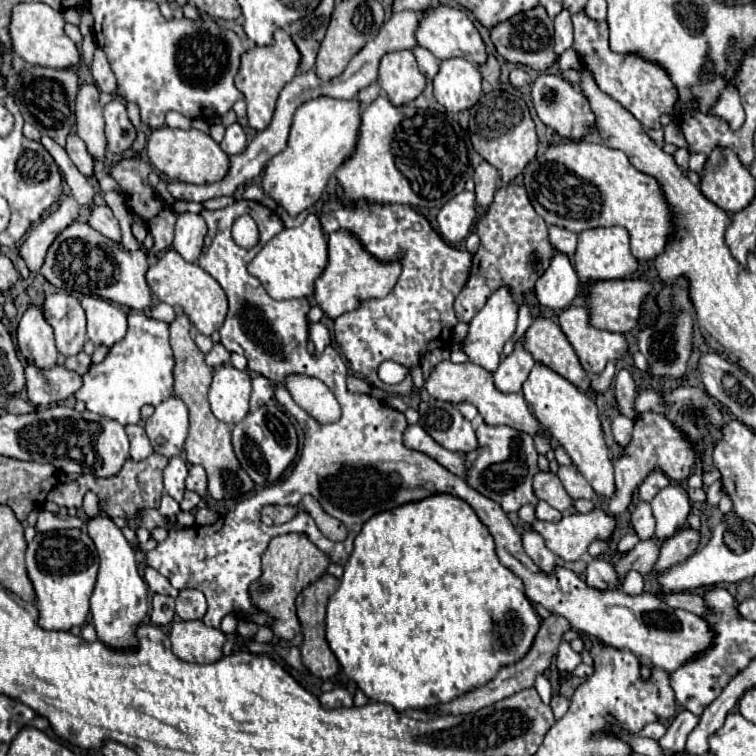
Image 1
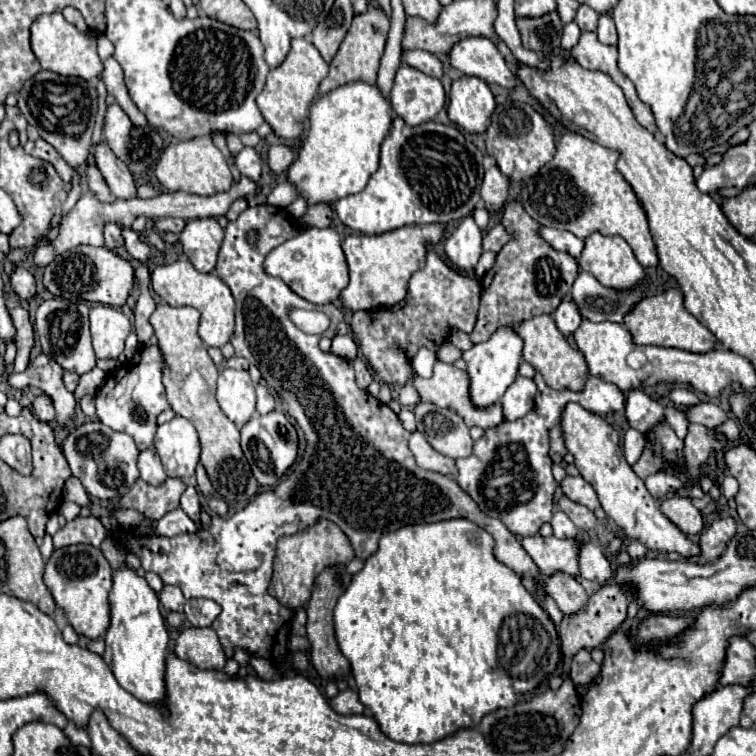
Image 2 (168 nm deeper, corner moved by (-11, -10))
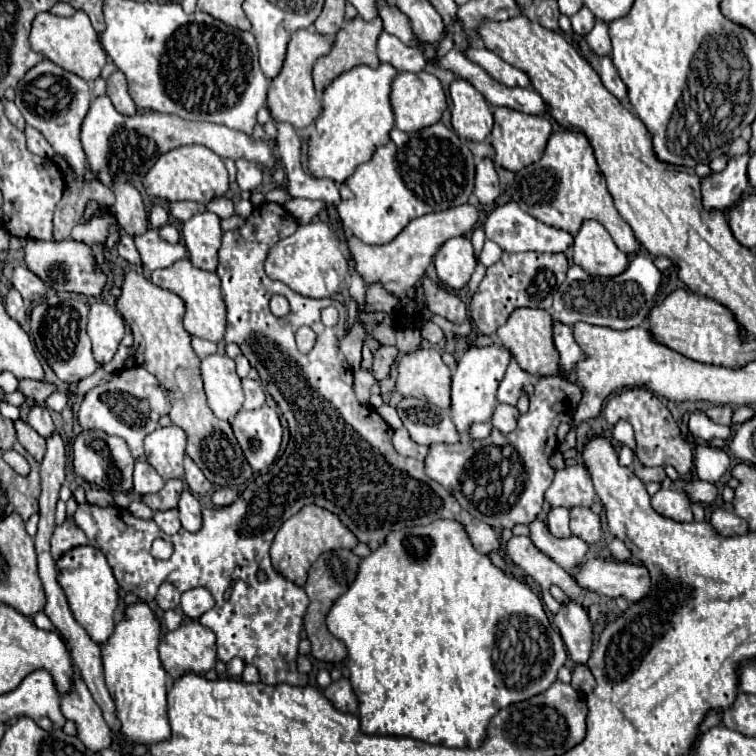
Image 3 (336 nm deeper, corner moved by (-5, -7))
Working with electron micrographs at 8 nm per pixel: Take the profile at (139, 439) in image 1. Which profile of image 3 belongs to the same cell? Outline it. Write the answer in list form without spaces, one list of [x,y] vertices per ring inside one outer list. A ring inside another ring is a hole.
[[[146,457],[136,459],[136,467],[134,467],[134,493],[136,495],[158,493],[162,487],[164,487],[164,479],[146,461]]]

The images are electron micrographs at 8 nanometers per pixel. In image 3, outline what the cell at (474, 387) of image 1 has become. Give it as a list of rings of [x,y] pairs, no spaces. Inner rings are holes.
[[[420,347],[414,353],[404,353],[396,365],[396,391],[402,397],[430,401],[442,409],[450,407],[450,369],[444,365],[438,349]]]

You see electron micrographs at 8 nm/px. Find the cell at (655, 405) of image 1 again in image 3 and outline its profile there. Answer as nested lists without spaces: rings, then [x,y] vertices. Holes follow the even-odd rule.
[[[716,405],[708,409],[706,415],[718,425],[732,425],[732,409],[728,405]]]

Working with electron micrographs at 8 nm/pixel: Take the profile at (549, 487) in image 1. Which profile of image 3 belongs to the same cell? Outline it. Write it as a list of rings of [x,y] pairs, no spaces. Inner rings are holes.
[[[586,507],[570,509],[570,529],[572,529],[572,535],[576,535],[578,539],[582,539],[588,545],[598,543],[602,537],[600,517]]]

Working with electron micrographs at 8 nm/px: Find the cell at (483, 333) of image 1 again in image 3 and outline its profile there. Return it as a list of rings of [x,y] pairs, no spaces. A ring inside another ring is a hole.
[[[492,345],[486,349],[470,347],[464,351],[464,355],[458,359],[458,367],[452,375],[452,405],[450,405],[450,417],[458,429],[460,435],[468,435],[470,427],[474,423],[486,423],[490,421],[498,401],[496,401],[496,389],[506,373],[506,367],[510,363],[510,351],[502,345]]]

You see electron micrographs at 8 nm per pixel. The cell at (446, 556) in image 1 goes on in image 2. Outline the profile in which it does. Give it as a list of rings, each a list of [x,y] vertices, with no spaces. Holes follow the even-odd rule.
[[[452,518],[452,520],[432,522],[432,524],[408,524],[396,532],[388,532],[380,538],[378,550],[364,562],[364,568],[352,578],[348,588],[338,598],[338,604],[334,608],[334,628],[336,628],[338,646],[352,666],[352,674],[358,684],[360,702],[372,712],[372,716],[380,724],[380,730],[388,738],[406,742],[406,744],[430,744],[430,742],[436,742],[436,740],[456,732],[458,728],[476,726],[484,714],[494,712],[498,708],[514,706],[520,700],[532,698],[530,692],[556,668],[556,664],[560,660],[560,644],[558,644],[558,634],[556,634],[556,628],[554,628],[550,616],[536,602],[536,598],[522,586],[520,576],[514,574],[508,566],[500,564],[492,552],[494,552],[492,536],[484,528],[480,528],[478,524],[474,524],[466,518]],[[520,618],[526,618],[528,626],[526,624],[522,626]],[[512,622],[516,624],[518,632],[512,634],[512,630],[510,630],[506,634],[504,624],[512,624]],[[514,638],[516,638],[516,642],[514,642]],[[522,694],[526,694],[526,696],[522,696]]]

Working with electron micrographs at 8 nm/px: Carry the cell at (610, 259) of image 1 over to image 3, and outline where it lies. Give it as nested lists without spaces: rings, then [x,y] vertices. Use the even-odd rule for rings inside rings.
[[[584,221],[574,235],[572,259],[586,273],[596,277],[614,277],[626,269],[626,253],[622,253],[610,233],[598,221]]]

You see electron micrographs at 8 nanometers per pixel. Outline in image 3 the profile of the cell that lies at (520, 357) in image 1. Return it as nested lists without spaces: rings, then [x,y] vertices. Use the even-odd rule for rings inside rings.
[[[498,405],[494,415],[492,415],[492,425],[500,431],[500,433],[512,433],[516,429],[518,423],[518,409],[514,405]]]

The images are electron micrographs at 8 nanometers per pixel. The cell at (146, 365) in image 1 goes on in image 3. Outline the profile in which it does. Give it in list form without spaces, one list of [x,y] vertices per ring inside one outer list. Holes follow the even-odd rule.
[[[136,365],[130,369],[120,369],[116,371],[112,381],[92,387],[80,403],[78,419],[82,429],[100,429],[106,435],[122,437],[128,443],[132,457],[138,459],[144,455],[142,447],[144,437],[158,427],[158,419],[168,415],[168,411],[170,411],[170,401],[164,389],[160,387],[158,379],[140,365]]]

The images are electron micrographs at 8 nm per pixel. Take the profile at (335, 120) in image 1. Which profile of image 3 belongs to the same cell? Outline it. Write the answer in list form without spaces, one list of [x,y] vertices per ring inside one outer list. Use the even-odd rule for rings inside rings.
[[[380,63],[380,67],[358,65],[326,87],[322,113],[316,119],[316,131],[308,141],[308,169],[314,177],[342,183],[360,163],[370,161],[376,147],[390,141],[390,131],[394,129],[390,91],[396,75],[398,69],[390,63]]]

